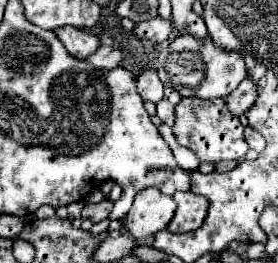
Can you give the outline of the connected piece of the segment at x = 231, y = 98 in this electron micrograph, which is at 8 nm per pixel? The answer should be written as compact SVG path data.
M245 78L237 86L237 90L233 90L233 94L229 94L225 100L227 100L227 108L229 108L231 114L235 114L235 116L245 114L247 108L253 106L253 102L255 102L255 86L253 86L253 82L249 78Z

